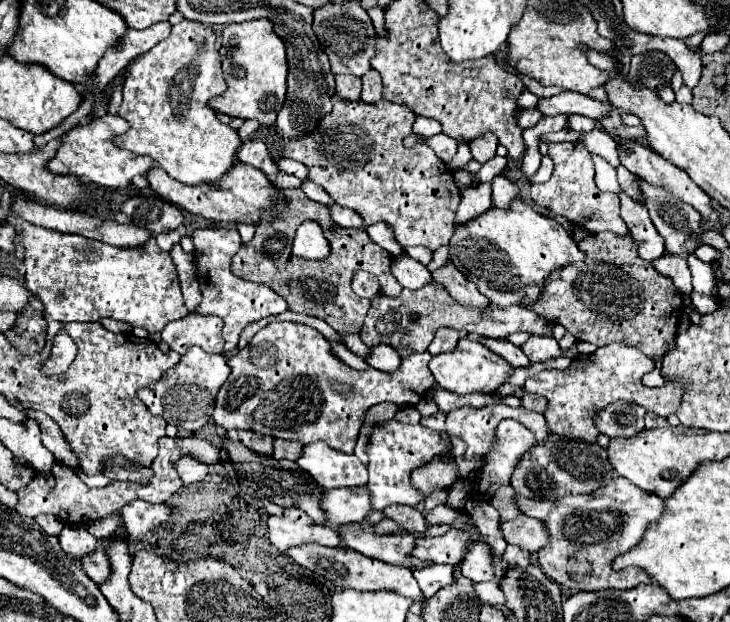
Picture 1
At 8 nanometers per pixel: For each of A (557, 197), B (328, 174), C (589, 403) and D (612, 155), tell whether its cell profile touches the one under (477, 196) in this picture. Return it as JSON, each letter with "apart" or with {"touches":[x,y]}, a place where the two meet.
{"A":"apart","B":{"touches":[457,207]},"C":"apart","D":"apart"}

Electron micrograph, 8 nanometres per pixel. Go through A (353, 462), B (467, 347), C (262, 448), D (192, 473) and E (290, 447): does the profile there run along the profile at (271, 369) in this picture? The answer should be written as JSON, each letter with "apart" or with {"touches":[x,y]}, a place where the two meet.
{"A":{"touches":[330,446]},"B":{"touches":[431,371]},"C":{"touches":[257,432]},"D":"apart","E":{"touches":[290,439]}}

